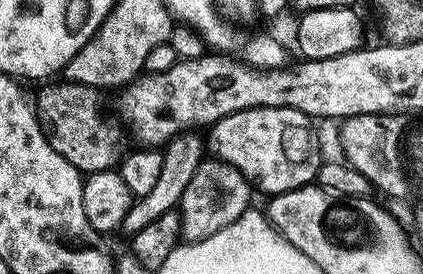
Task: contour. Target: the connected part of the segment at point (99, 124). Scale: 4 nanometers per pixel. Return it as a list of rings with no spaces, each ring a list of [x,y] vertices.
[[[58,82],[58,86],[43,87],[37,98],[35,94],[37,118],[41,121],[51,148],[55,148],[55,152],[59,152],[67,164],[85,176],[116,167],[123,154],[121,126],[105,111],[102,91],[98,87],[84,86],[78,82]]]

